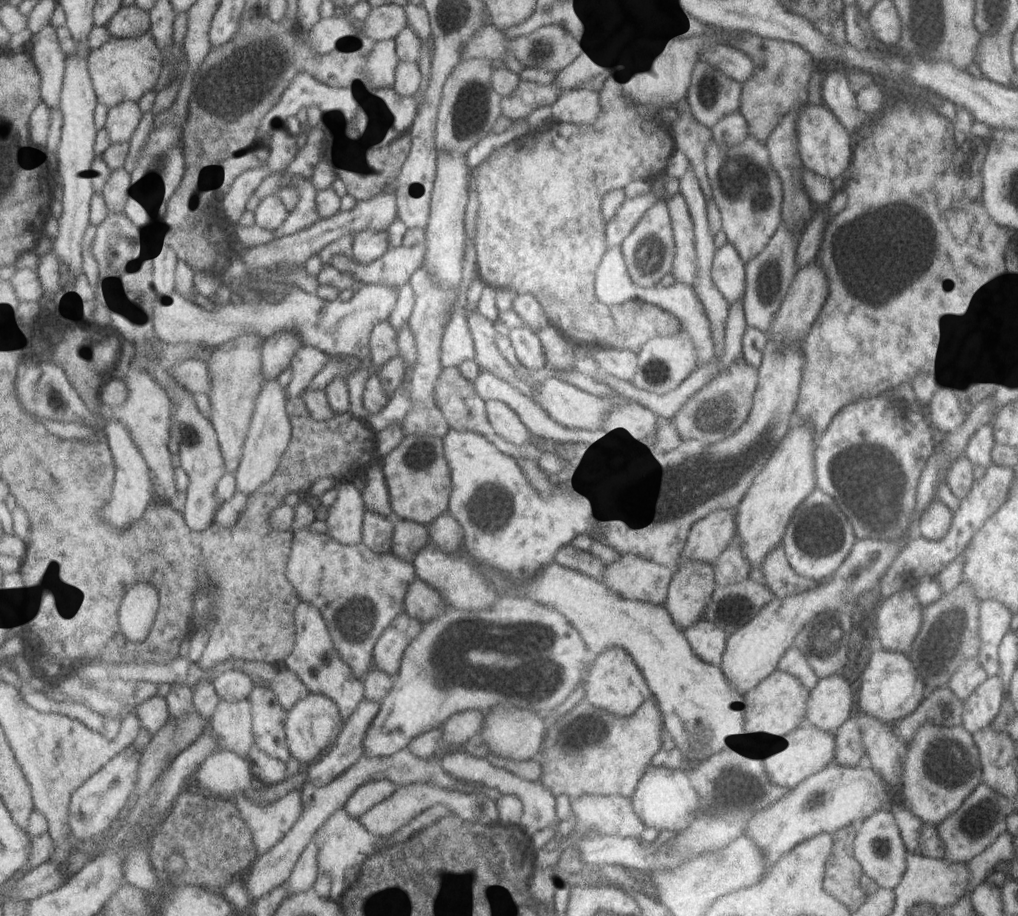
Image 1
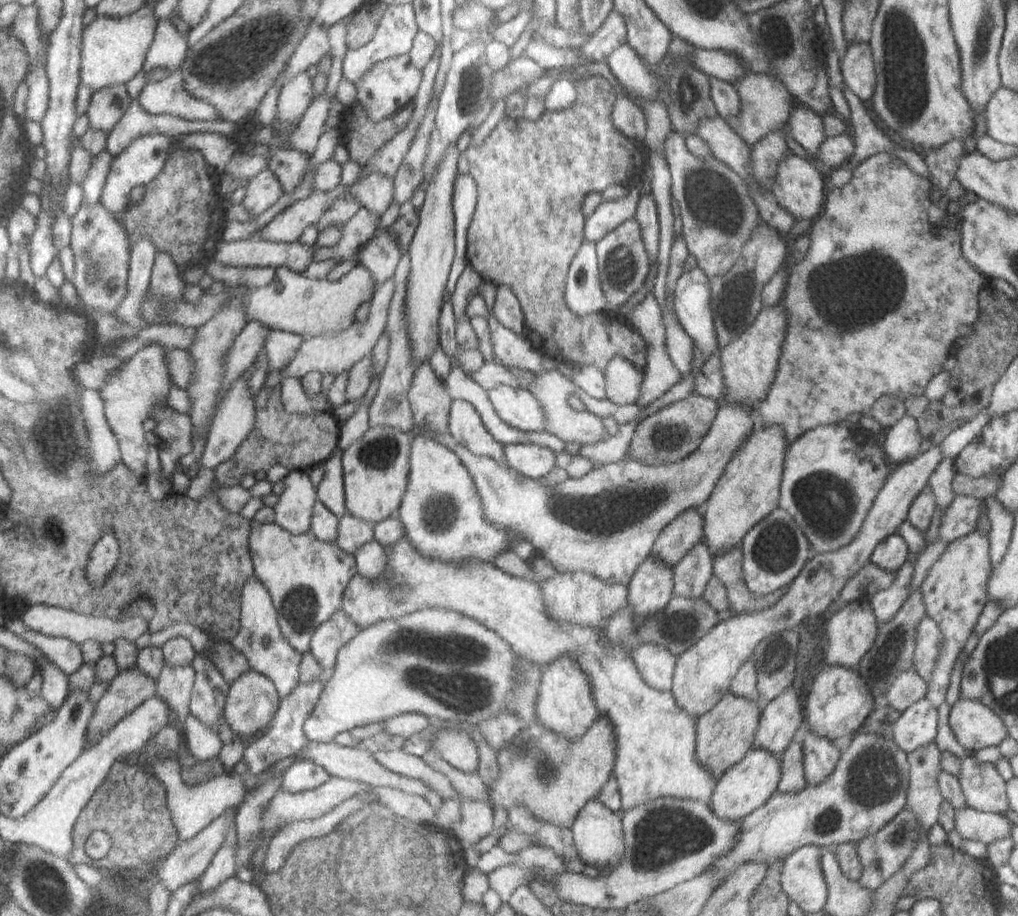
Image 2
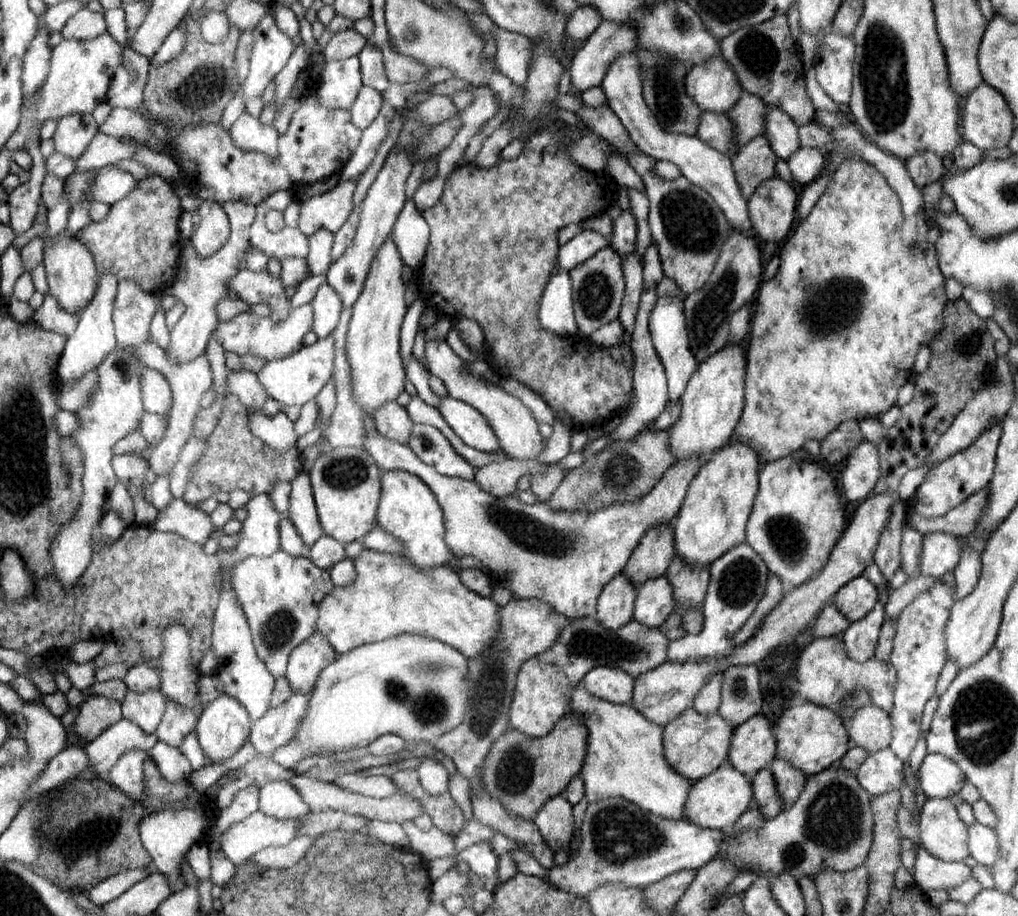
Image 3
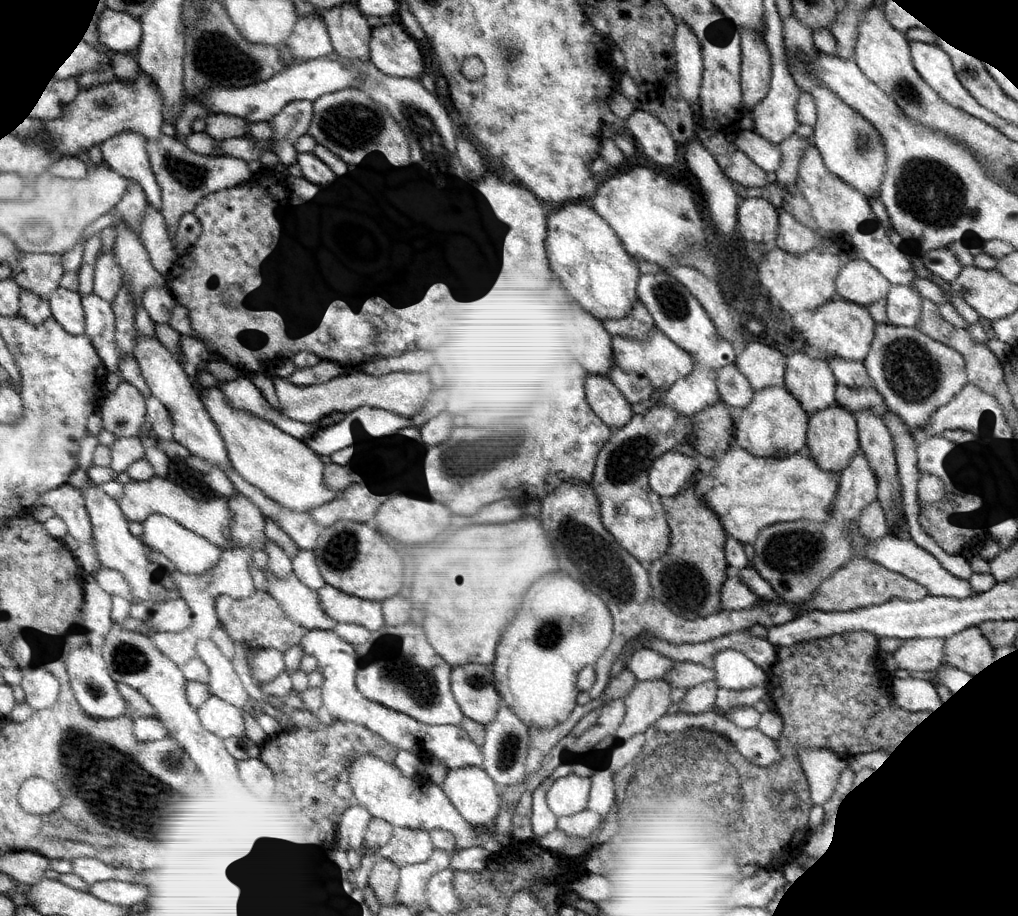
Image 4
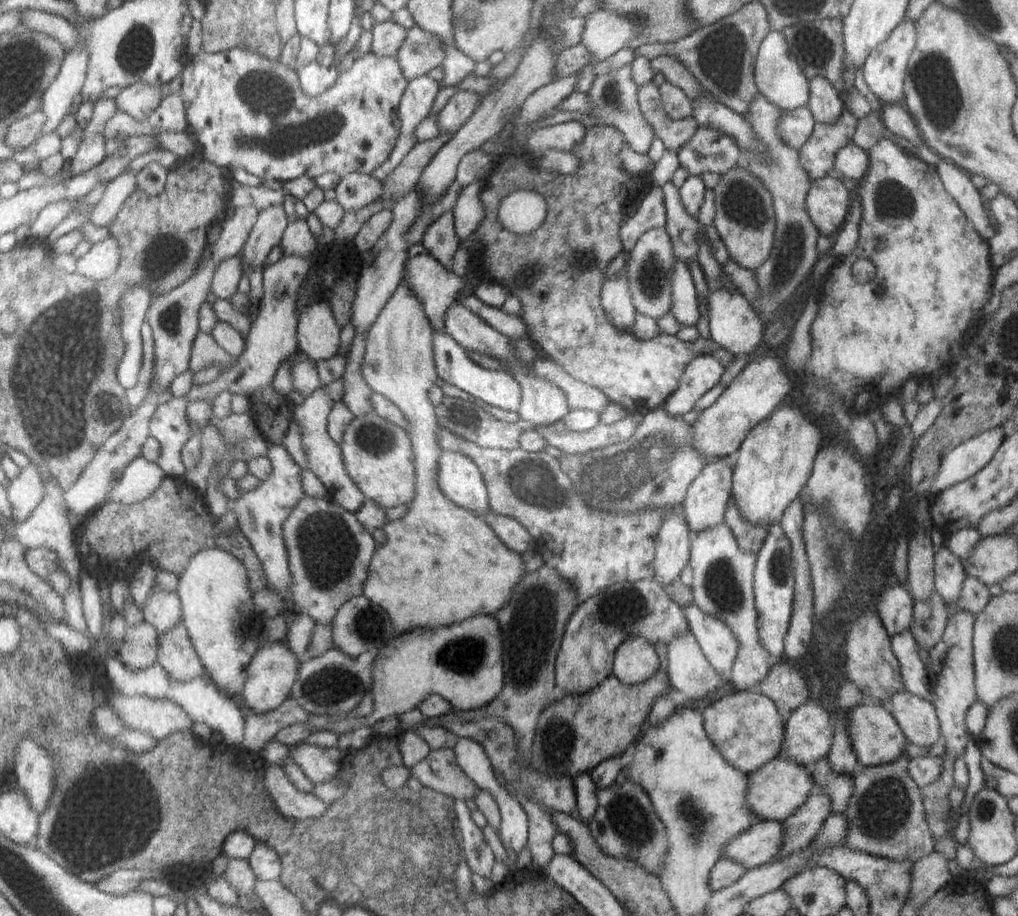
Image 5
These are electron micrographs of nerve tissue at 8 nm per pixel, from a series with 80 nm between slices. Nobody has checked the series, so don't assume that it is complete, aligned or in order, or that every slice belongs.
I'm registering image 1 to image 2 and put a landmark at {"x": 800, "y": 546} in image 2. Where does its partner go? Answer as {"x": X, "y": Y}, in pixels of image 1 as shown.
{"x": 842, "y": 528}

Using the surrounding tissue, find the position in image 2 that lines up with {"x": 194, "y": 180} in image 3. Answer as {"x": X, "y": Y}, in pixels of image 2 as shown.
{"x": 237, "y": 146}

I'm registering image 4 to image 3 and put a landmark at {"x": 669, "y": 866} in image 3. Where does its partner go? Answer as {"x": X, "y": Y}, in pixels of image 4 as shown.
{"x": 856, "y": 528}

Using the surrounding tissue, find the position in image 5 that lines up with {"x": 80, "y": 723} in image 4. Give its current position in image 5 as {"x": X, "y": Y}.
{"x": 95, "y": 314}

